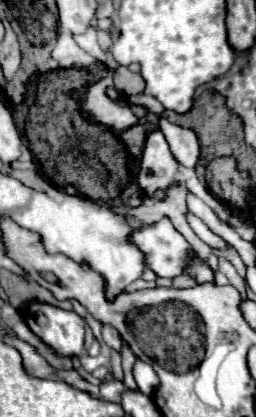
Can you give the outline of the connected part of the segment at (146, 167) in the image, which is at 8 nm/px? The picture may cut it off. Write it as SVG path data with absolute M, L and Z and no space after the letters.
M154 130L146 138L140 171L137 174L137 182L142 190L150 196L158 188L168 190L174 182L174 174L178 170L178 162L172 156L168 142L160 130Z

